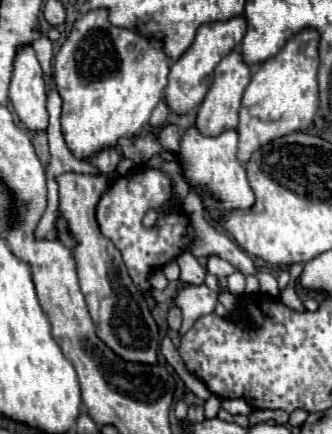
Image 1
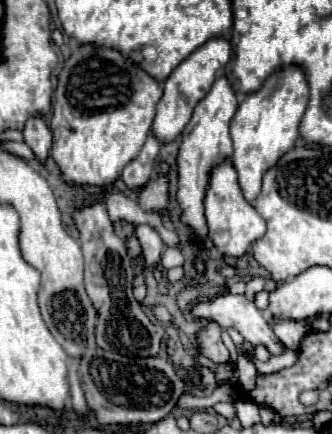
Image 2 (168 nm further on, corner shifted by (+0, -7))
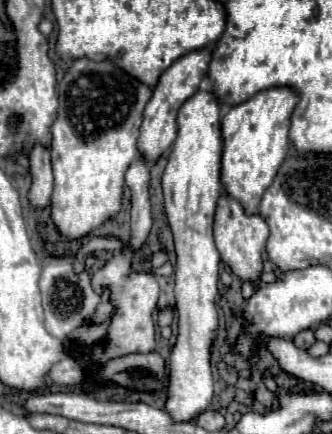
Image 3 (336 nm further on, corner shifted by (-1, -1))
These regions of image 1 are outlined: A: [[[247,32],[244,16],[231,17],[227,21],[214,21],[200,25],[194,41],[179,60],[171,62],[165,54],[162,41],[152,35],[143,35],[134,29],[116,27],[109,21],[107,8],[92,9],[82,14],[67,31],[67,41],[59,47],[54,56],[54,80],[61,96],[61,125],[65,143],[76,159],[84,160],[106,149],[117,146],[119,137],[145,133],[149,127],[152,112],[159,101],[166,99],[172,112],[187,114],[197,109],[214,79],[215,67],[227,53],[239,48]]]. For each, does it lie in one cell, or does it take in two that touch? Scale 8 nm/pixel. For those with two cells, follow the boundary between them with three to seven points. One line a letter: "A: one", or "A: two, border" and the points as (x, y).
A: two, border (171, 62), (163, 91), (164, 97)

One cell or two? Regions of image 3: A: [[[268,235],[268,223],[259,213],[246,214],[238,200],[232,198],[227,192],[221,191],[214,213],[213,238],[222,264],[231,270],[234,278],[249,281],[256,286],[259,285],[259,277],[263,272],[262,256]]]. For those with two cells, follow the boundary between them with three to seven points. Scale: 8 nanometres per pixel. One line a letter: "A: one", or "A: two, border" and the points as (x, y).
A: one

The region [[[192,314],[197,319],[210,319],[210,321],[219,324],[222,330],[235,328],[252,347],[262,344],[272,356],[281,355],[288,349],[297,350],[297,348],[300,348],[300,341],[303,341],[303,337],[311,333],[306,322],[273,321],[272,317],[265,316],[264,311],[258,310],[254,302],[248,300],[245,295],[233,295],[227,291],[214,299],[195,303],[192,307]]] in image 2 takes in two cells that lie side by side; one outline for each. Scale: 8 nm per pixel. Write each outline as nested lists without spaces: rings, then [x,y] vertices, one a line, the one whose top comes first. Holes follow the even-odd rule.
[[[227,291],[220,294],[219,297],[210,299],[205,302],[197,302],[192,307],[192,314],[197,319],[210,319],[217,324],[219,324],[220,329],[226,330],[230,328],[235,328],[239,331],[239,334],[245,338],[244,340],[249,342],[252,347],[259,346],[262,344],[269,350],[269,354],[272,356],[278,356],[278,354],[283,354],[285,350],[288,350],[281,340],[277,338],[275,332],[270,328],[268,324],[267,316],[265,316],[264,311],[258,310],[252,300],[248,300],[245,295],[233,295]]]
[[[267,316],[268,324],[281,343],[289,350],[300,348],[300,341],[304,336],[311,333],[306,322],[294,322],[292,320],[273,321],[272,317]]]

